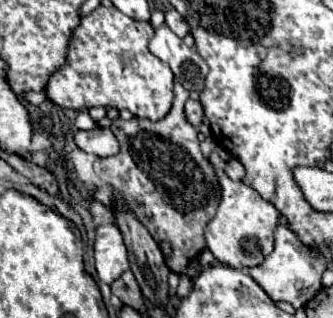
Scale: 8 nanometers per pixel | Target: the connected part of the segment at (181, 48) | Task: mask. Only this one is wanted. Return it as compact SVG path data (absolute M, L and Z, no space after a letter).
M165 23L155 29L155 35L149 43L149 49L153 55L157 55L161 61L165 61L175 79L187 89L187 91L201 91L205 75L209 71L207 63L197 55L195 49L189 49L183 39L179 39Z

